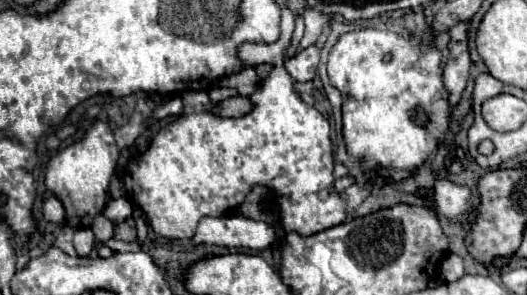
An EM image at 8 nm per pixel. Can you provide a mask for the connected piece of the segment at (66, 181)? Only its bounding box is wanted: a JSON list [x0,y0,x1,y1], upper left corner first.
[44,121,120,231]

